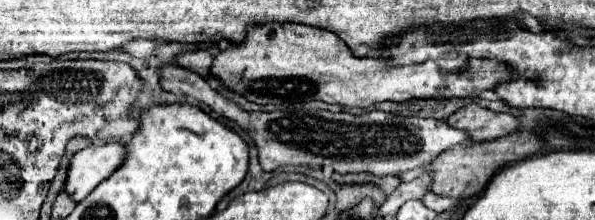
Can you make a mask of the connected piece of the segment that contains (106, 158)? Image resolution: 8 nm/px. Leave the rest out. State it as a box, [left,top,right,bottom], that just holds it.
[65,142,123,202]

